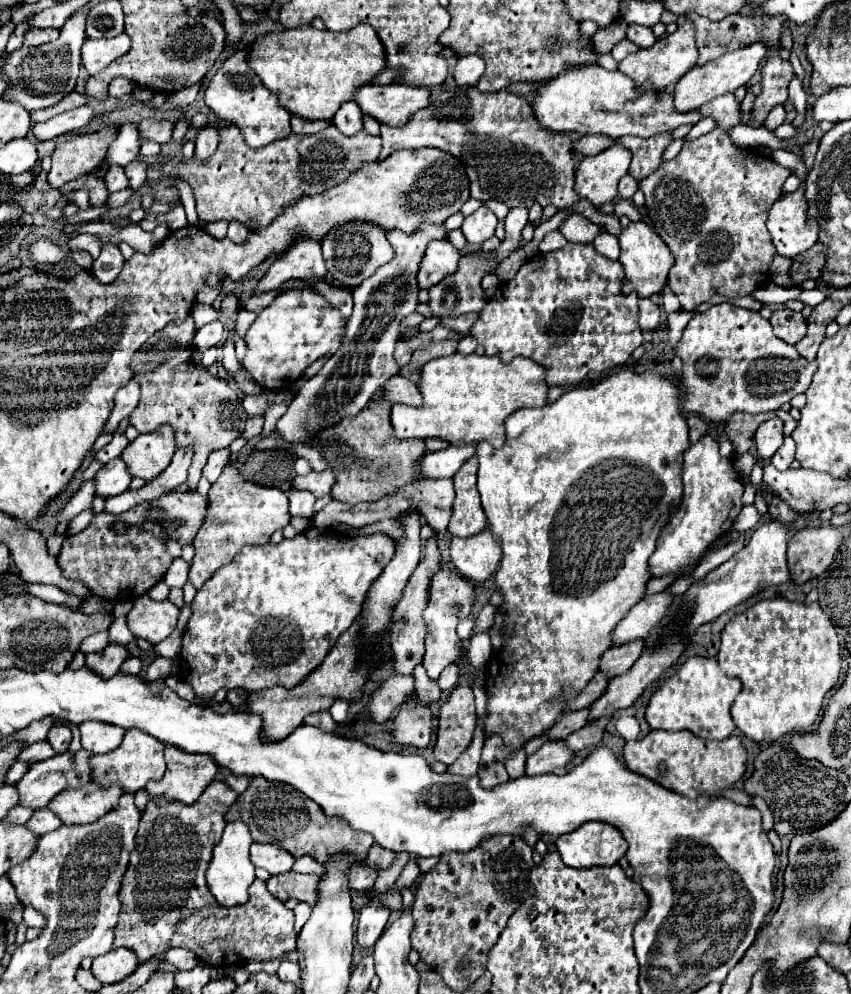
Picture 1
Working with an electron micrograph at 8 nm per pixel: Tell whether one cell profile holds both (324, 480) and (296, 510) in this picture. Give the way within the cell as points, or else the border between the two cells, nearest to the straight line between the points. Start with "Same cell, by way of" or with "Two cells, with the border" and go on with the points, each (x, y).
Two cells, with the border (290, 489), (309, 491), (311, 492), (311, 494), (313, 494), (313, 496), (315, 496), (316, 499)

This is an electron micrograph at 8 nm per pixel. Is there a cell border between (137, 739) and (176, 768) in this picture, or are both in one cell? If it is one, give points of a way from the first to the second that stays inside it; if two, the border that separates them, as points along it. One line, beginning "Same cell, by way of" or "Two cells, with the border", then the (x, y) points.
Two cells, with the border (145, 789), (147, 782), (160, 780), (163, 777), (163, 774), (165, 773), (166, 762), (164, 759), (164, 745)

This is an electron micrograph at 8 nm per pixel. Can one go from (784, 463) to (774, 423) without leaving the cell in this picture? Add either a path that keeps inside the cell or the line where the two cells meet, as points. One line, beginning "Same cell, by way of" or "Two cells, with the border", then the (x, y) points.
Two cells, with the border (769, 462), (770, 459), (775, 455), (775, 452), (777, 452), (777, 450), (779, 450), (779, 448), (783, 445), (784, 437)

